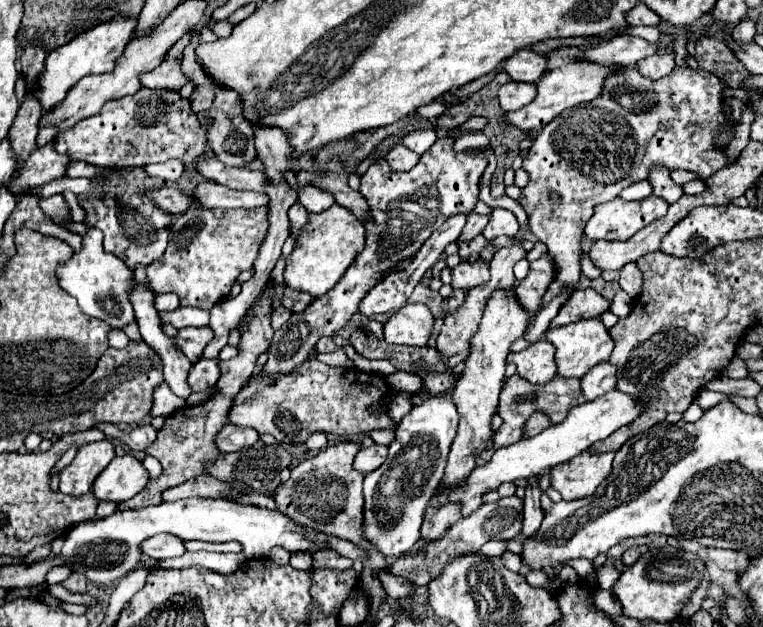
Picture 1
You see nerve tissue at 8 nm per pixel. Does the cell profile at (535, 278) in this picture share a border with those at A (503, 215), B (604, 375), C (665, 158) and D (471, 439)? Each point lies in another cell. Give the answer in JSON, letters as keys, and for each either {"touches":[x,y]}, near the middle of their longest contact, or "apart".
{"A":"apart","B":"apart","C":{"touches":[553,279]},"D":{"touches":[519,302]}}

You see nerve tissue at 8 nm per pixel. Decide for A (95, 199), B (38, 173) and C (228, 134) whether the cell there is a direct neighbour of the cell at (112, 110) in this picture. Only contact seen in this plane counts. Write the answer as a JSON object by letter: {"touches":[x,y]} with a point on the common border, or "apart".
{"A":{"touches":[122,166]},"B":{"touches":[60,152]},"C":{"touches":[199,119]}}

